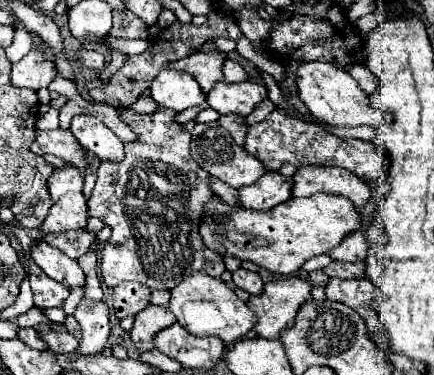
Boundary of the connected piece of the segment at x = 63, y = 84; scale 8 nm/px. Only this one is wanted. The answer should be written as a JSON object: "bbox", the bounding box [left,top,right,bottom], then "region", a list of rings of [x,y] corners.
{"bbox":[48,71,76,97],"region":[[[56,71],[56,77],[52,79],[52,85],[48,85],[48,91],[52,93],[58,93],[58,95],[64,95],[64,97],[72,97],[76,95],[76,83],[72,79],[66,79],[62,77],[58,71]]]}

